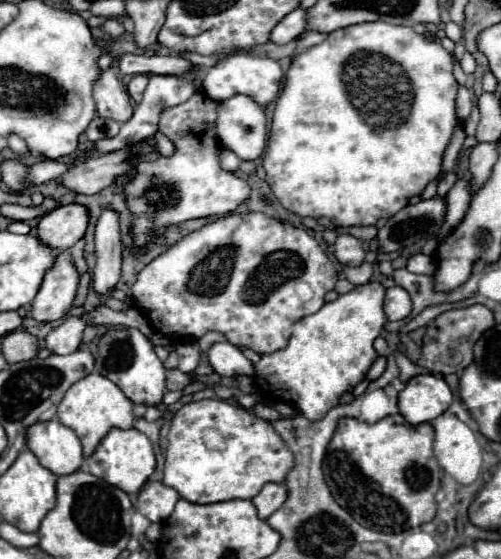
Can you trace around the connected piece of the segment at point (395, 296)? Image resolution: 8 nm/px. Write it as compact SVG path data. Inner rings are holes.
M391 287L385 295L385 315L389 321L401 321L411 313L411 299L405 289Z

